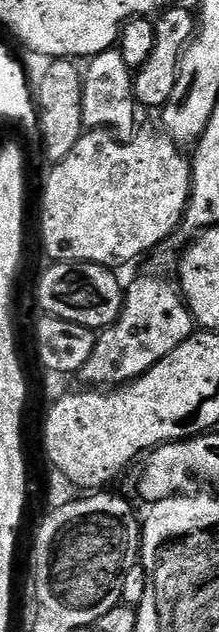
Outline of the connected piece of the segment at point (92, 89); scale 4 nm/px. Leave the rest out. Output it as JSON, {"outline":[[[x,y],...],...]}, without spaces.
{"outline":[[[118,47],[90,57],[88,68],[83,72],[83,126],[87,130],[106,130],[120,142],[135,139],[135,82],[133,69],[126,64]]]}

